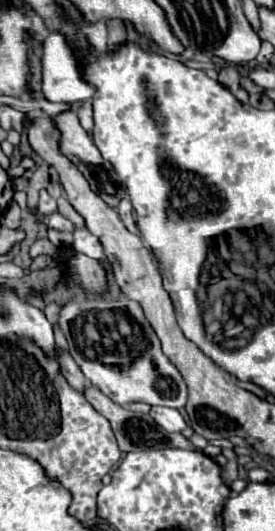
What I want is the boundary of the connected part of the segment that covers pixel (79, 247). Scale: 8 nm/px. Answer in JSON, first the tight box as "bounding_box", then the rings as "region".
{"bounding_box":[73,228,103,260],"region":[[[75,228],[75,230],[73,230],[73,238],[75,238],[73,250],[81,252],[81,254],[85,254],[85,256],[89,256],[89,258],[95,258],[95,260],[101,260],[101,258],[103,258],[101,242],[99,242],[91,232],[87,232],[87,230],[81,230],[81,232],[79,232],[79,228]]]}

